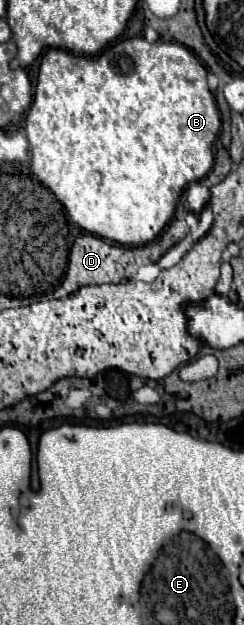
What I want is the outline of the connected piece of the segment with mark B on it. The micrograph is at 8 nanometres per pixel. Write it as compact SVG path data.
M143 36L119 40L117 44L103 50L97 58L73 54L73 52L59 50L59 48L47 50L41 60L41 66L39 66L33 104L25 118L25 130L27 130L27 138L29 138L29 146L31 146L33 174L57 196L57 200L67 208L67 212L75 224L79 224L81 228L85 228L87 232L91 232L95 236L101 236L101 238L107 238L107 240L113 240L113 242L125 244L125 246L143 246L151 240L155 240L159 236L159 232L167 226L167 222L171 220L171 216L177 208L177 202L179 202L183 190L187 188L187 184L197 182L207 176L207 172L213 166L213 142L217 138L219 128L221 128L219 108L207 86L207 70L203 68L199 58L187 46L183 46L179 42L165 42L165 40L147 42Z

